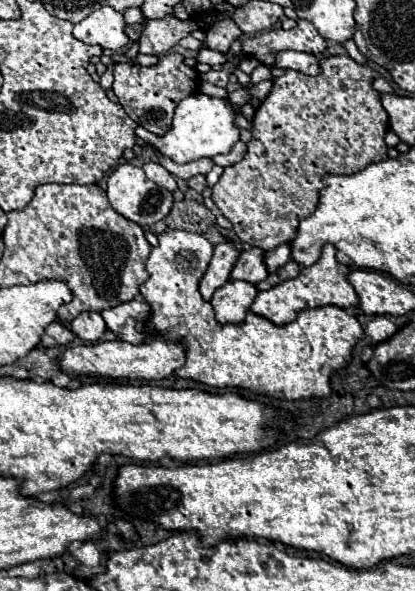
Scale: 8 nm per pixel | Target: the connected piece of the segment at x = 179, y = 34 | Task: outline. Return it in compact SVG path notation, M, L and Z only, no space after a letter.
M166 16L158 20L148 20L146 28L138 40L138 52L140 54L154 54L162 56L166 54L172 46L180 42L180 38L188 36L192 30L198 30L200 26L196 24L194 18L190 20L178 20L176 16Z

